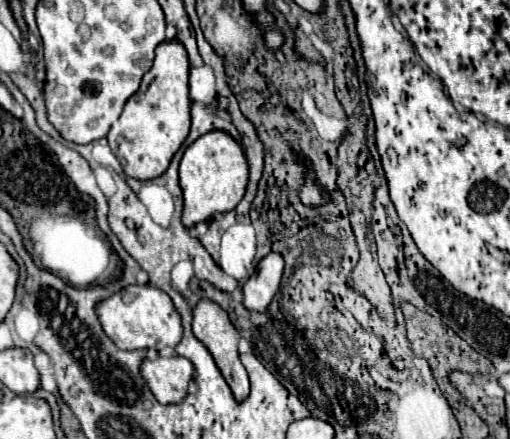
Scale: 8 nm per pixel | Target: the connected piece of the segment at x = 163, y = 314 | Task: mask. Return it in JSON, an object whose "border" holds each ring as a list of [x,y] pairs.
{"border":[[[130,285],[112,295],[110,299],[98,305],[98,317],[104,327],[104,333],[112,337],[112,341],[120,349],[164,349],[168,345],[176,347],[184,335],[180,313],[176,311],[172,299],[162,289],[152,285]]]}

